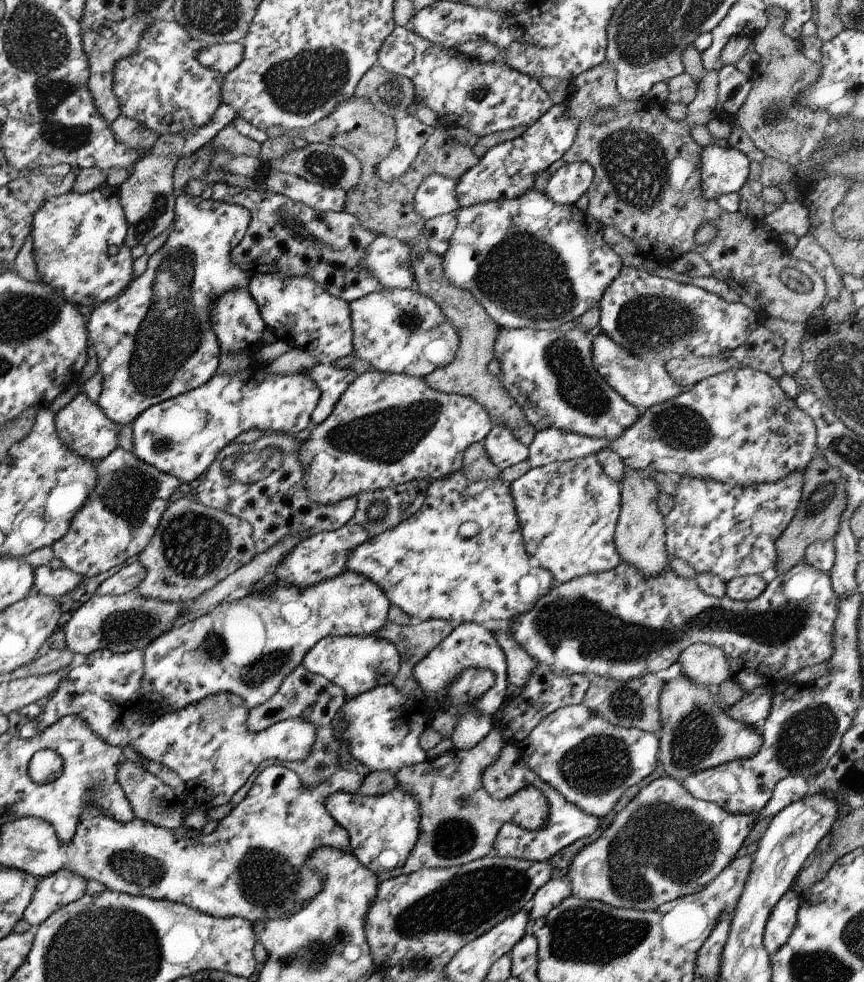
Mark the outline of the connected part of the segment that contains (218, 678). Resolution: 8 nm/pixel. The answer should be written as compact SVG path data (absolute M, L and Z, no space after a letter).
M345 568L338 577L332 577L326 581L320 581L319 584L307 586L300 588L298 585L287 585L284 583L280 585L277 589L274 585L269 588L267 593L250 593L246 592L245 595L242 593L237 596L233 596L228 600L224 600L218 603L211 610L206 611L186 622L180 622L175 628L168 629L166 633L162 636L152 640L151 644L144 649L144 666L145 671L143 674L143 680L140 682L140 690L132 696L142 696L142 698L148 698L151 692L159 692L164 697L166 704L172 706L175 711L178 709L183 709L188 705L196 701L202 701L203 698L210 697L213 694L218 693L232 693L236 696L243 698L249 709L255 706L262 705L268 699L271 699L278 692L280 685L283 684L284 680L287 678L288 674L299 668L300 664L303 662L305 654L310 650L314 649L324 637L345 637L350 635L376 635L378 636L379 630L383 629L383 626L388 623L388 610L390 610L391 602L388 600L384 589L378 586L376 582L369 579L363 574L358 574L353 570Z

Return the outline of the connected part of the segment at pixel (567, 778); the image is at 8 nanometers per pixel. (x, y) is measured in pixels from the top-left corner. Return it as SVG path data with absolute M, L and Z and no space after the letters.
M586 705L560 707L544 717L537 727L517 745L520 758L530 770L533 770L544 782L553 786L569 802L581 811L597 817L608 816L620 796L634 784L650 776L659 760L659 739L654 733L637 728L624 728L605 721L593 713Z

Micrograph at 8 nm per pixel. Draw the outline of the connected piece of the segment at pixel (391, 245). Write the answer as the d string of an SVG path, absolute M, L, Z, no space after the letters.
M378 235L370 246L367 246L367 257L363 260L368 269L375 274L378 282L388 289L415 290L415 274L412 270L412 255L410 246L397 238Z

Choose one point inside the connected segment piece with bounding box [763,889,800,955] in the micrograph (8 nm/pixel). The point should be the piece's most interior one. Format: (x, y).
(780, 924)

